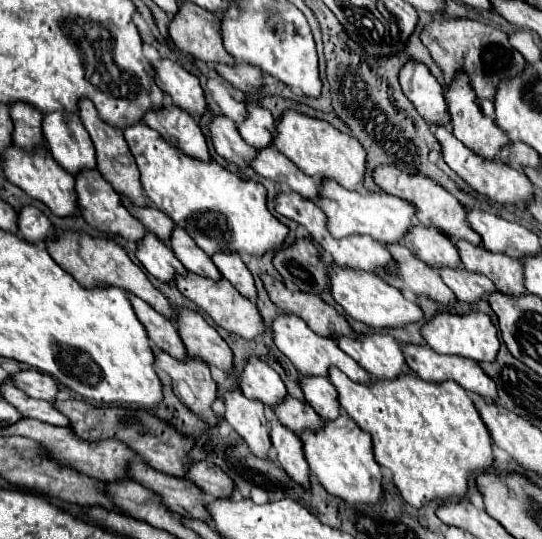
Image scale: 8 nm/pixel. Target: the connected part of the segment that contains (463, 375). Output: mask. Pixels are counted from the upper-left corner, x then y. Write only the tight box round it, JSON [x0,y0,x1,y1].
[401,343,497,399]

